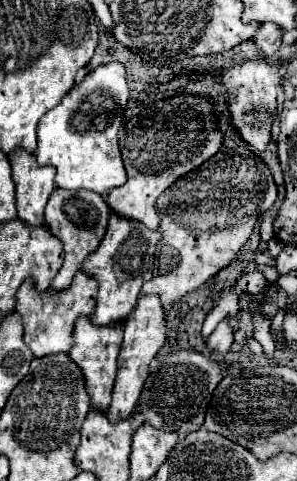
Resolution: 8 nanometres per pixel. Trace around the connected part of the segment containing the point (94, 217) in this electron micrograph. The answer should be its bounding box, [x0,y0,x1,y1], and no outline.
[46,189,110,289]

